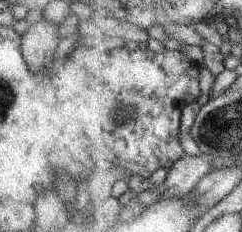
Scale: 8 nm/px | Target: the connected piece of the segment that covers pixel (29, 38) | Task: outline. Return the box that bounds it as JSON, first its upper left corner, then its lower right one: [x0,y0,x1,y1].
[20,20,59,72]

